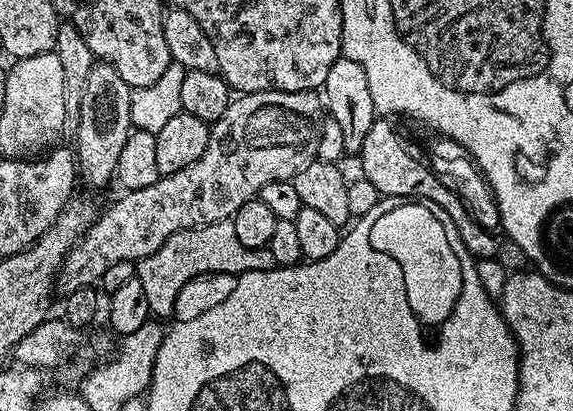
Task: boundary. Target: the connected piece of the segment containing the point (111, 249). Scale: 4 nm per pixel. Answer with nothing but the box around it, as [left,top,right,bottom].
[54,92,325,298]

